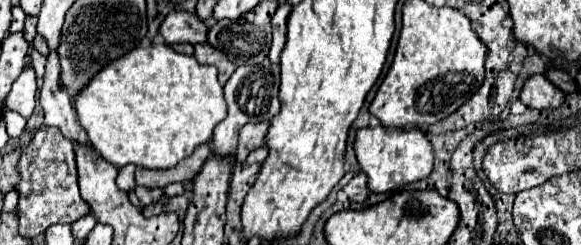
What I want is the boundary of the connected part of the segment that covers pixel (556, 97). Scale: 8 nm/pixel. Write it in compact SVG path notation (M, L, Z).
M533 75L525 81L519 99L531 109L557 109L565 101L565 95L547 77Z

